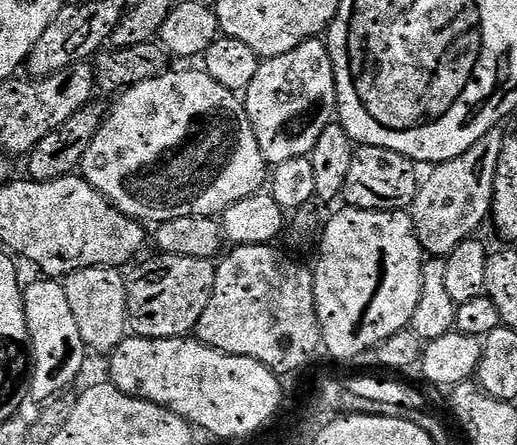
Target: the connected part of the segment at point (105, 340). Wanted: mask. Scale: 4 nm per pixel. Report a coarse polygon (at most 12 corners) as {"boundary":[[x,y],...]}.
{"boundary":[[86,267],[63,278],[87,350],[128,337],[125,274]]}

